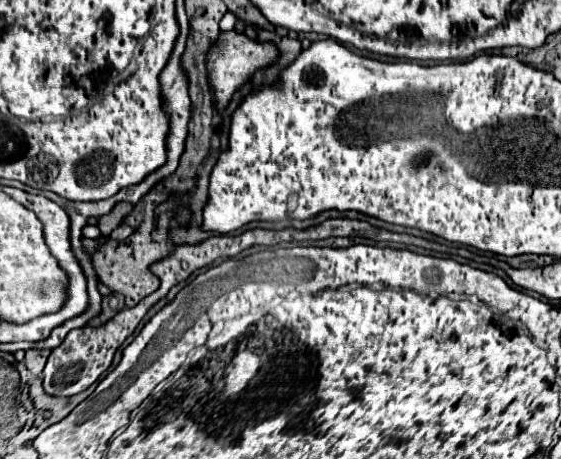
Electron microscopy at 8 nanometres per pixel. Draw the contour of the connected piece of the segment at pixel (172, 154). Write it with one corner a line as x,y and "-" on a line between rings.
179,55
167,61
161,75
161,107
169,117
169,133
167,133
167,161
179,161
185,149
187,137
187,121
189,121
189,95
187,95
187,79
179,67

